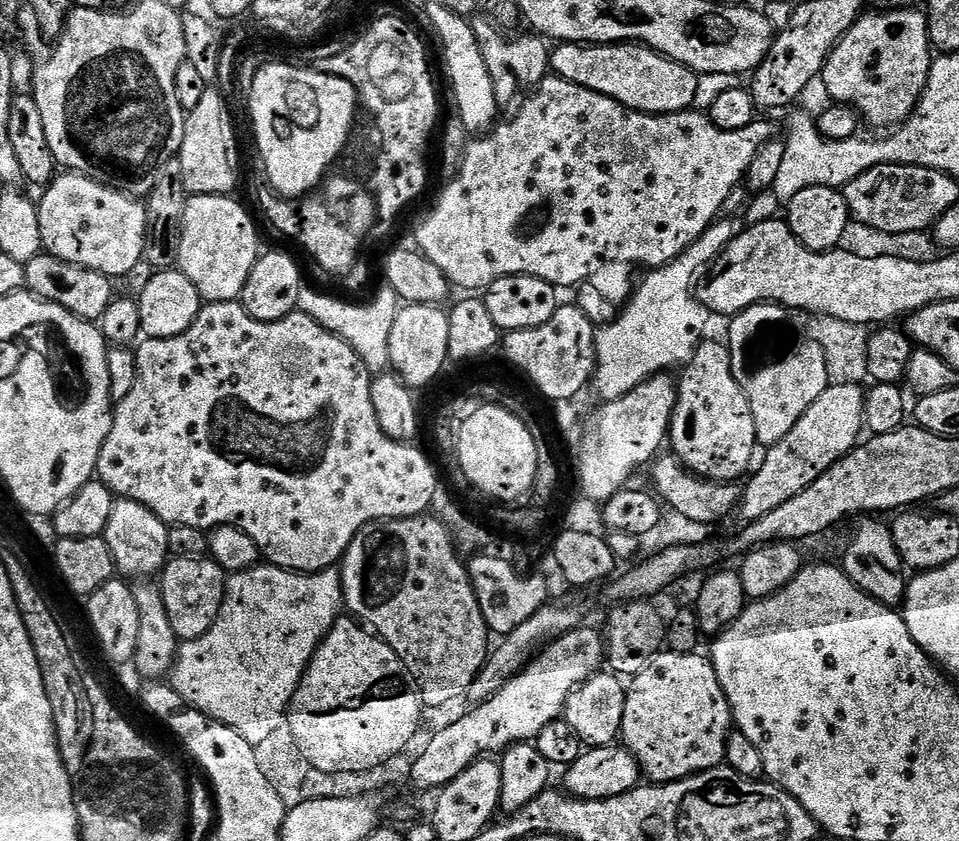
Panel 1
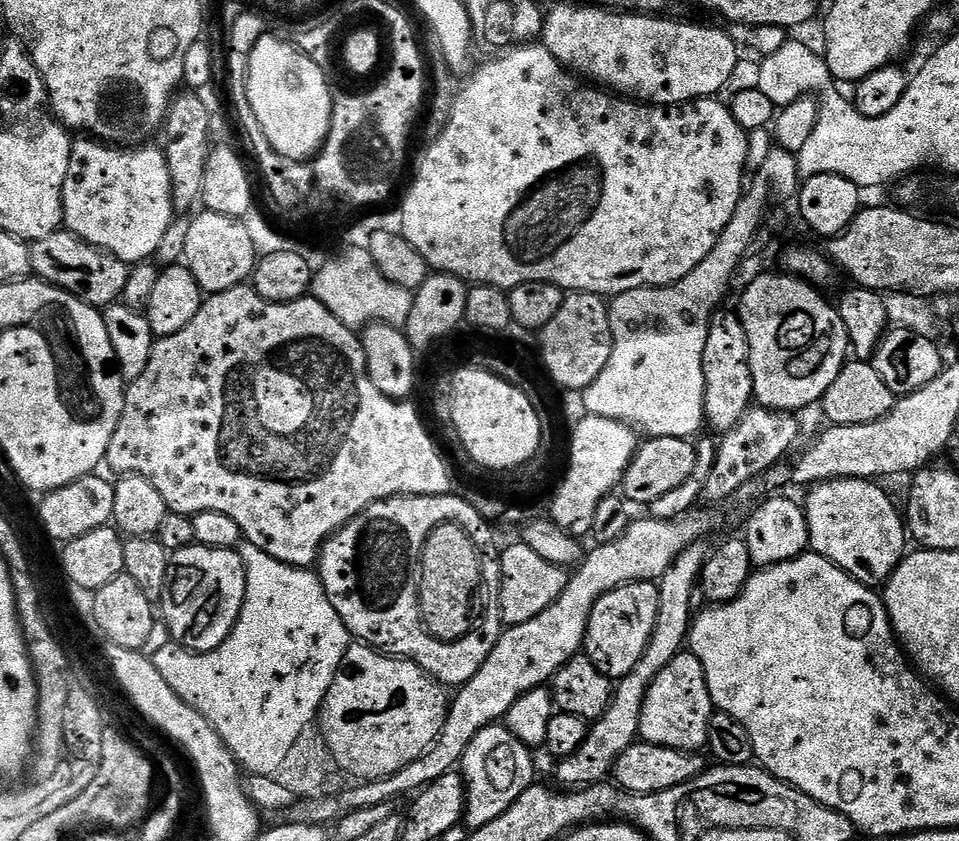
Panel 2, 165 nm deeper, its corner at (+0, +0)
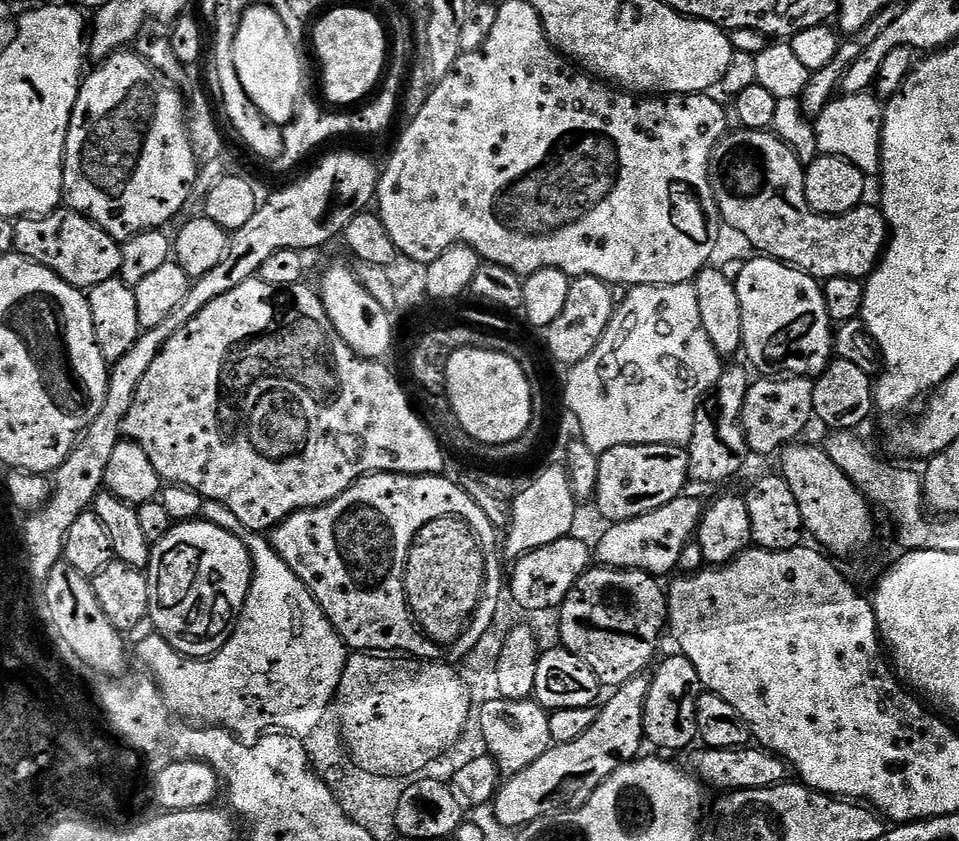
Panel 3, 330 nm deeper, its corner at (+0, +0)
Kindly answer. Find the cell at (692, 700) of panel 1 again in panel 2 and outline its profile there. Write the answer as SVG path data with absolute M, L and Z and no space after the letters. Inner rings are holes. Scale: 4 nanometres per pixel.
M685 650L672 659L670 666L666 666L648 688L642 706L639 739L646 744L677 748L680 752L699 753L707 745L713 711L702 662L698 662L691 650Z

